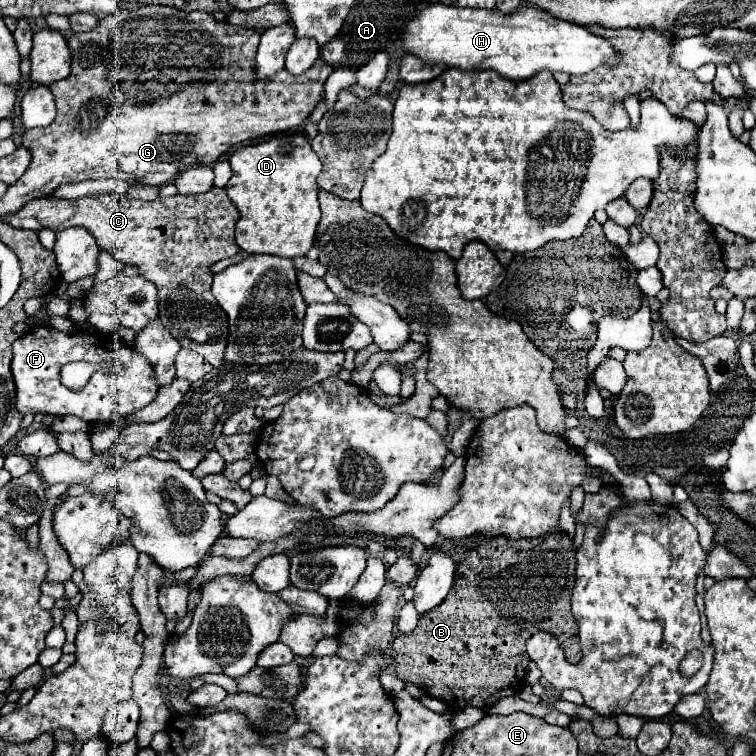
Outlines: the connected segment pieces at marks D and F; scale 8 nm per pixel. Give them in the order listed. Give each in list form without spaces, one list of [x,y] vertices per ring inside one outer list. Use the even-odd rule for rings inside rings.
[[[284,133],[270,141],[242,147],[230,155],[232,179],[226,185],[230,201],[240,211],[236,223],[236,243],[246,253],[266,253],[278,257],[304,257],[320,221],[316,177],[322,163],[304,135]]]
[[[36,327],[34,331],[18,337],[12,343],[12,375],[16,383],[16,409],[26,413],[48,413],[56,417],[74,415],[86,423],[110,423],[128,415],[136,409],[146,407],[158,395],[158,383],[152,371],[152,365],[118,339],[116,333],[104,331],[84,331],[84,333],[62,333],[54,327]],[[72,361],[88,363],[114,363],[118,365],[116,373],[94,371],[84,389],[72,391],[60,383],[60,369]]]

